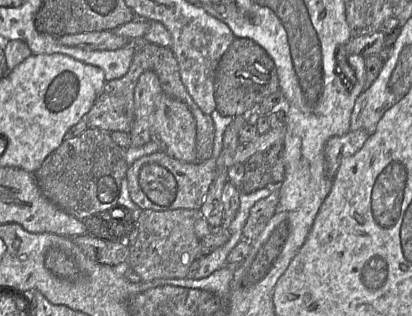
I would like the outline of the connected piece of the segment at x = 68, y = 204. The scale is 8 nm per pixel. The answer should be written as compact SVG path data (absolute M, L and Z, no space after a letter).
M89 128L77 137L66 138L44 160L35 172L35 178L43 194L52 203L84 221L118 205L128 169L126 151L113 141L110 132Z

